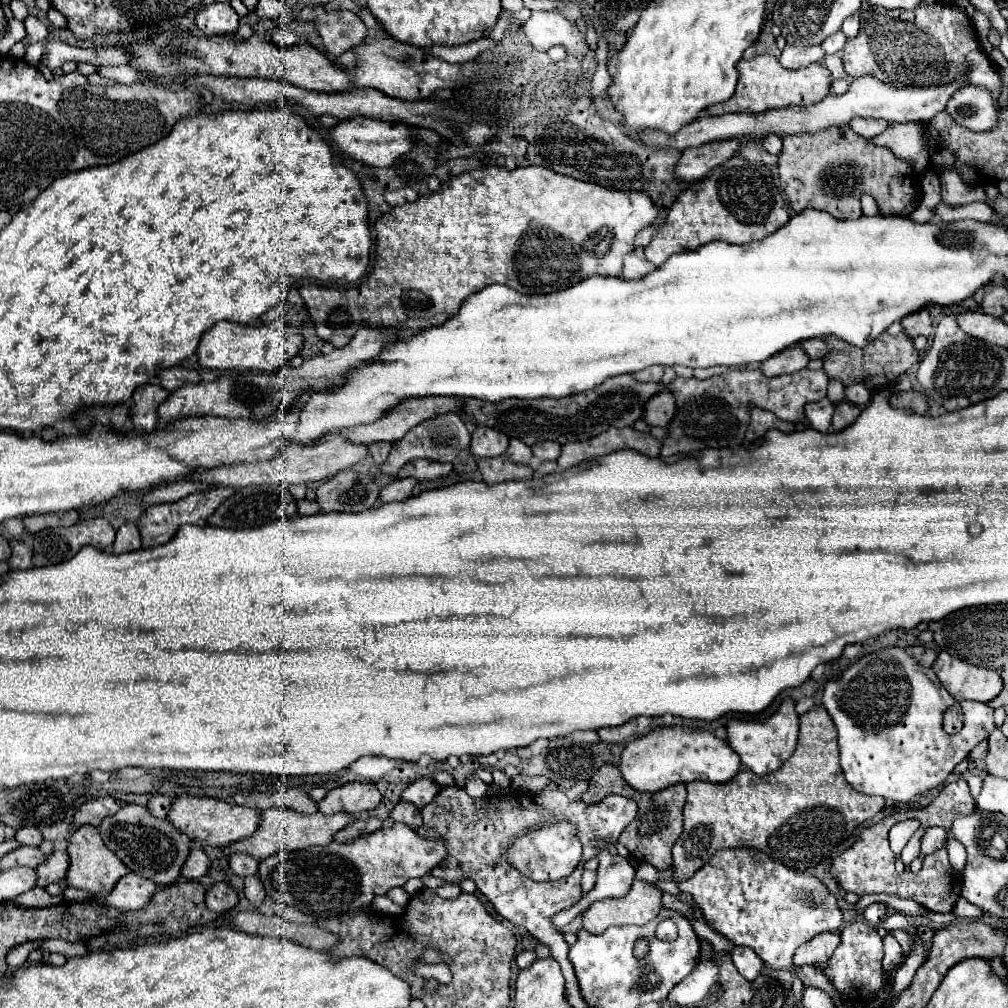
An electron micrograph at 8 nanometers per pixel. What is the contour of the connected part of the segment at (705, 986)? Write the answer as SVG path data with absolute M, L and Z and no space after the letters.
M700 962L672 992L670 992L670 1000L676 1002L678 1006L694 1006L698 1002L702 1002L712 984L716 982L718 976L718 966L714 966L714 962Z

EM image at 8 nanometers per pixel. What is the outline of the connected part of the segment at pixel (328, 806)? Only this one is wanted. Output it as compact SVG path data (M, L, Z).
M350 782L340 788L330 790L320 802L318 810L322 814L336 814L336 812L348 812L348 814L362 814L368 810L374 810L382 802L382 794L378 788L370 782Z

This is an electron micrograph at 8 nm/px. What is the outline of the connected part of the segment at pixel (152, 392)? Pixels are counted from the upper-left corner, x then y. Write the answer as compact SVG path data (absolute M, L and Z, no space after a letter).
M158 384L138 386L138 390L134 390L132 394L132 424L140 430L152 432L158 424L156 408L168 398L168 394L170 392Z

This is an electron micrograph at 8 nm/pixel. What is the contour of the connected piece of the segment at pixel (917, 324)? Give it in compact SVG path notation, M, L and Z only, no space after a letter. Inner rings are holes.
M926 308L916 312L916 314L910 314L910 316L902 318L902 326L904 326L904 332L910 338L916 338L916 336L930 338L932 332L934 332L934 324L932 324L932 318L930 318Z

